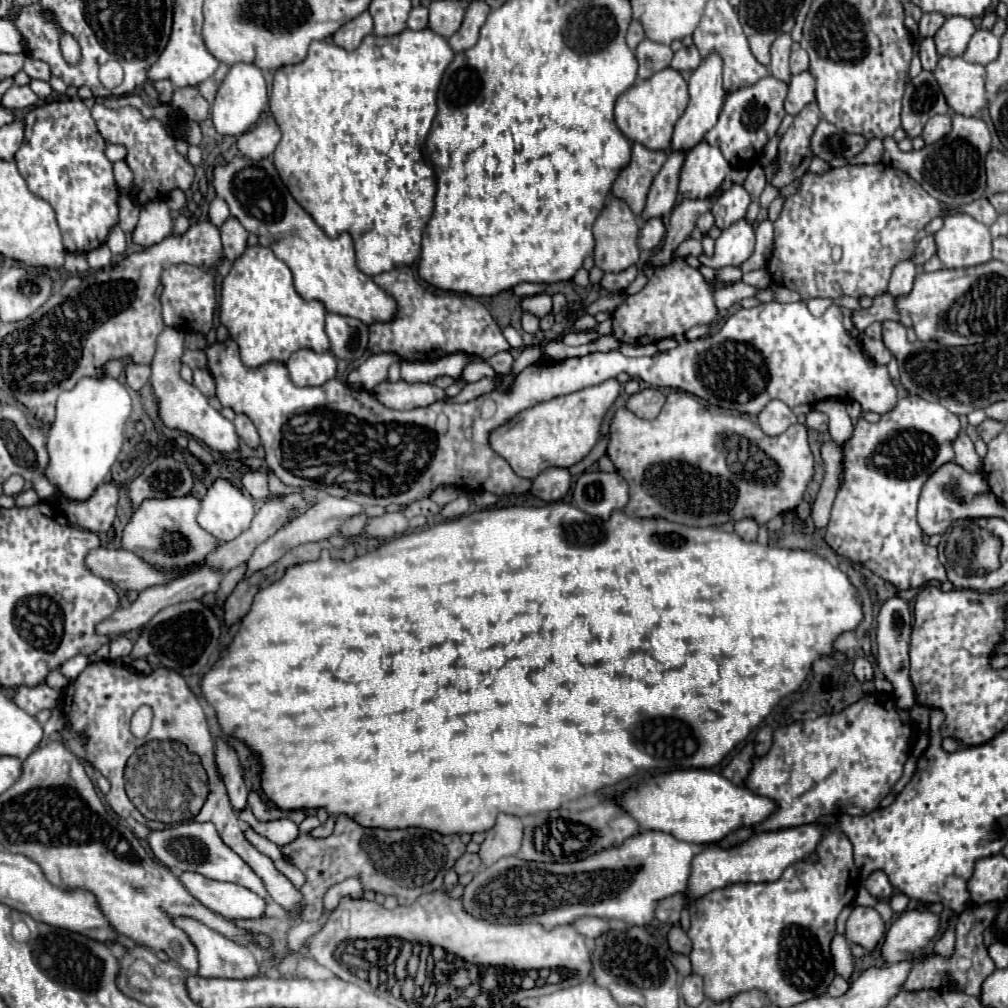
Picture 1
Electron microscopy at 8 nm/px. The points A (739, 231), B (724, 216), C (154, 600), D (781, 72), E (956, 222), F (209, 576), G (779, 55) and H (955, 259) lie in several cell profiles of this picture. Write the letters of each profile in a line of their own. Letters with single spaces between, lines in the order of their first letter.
A
B
C F
D G
E H

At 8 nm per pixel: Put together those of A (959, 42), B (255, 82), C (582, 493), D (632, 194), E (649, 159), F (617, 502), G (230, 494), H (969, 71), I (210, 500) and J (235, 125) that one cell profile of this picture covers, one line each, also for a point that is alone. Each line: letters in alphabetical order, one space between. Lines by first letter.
A
B J
C F
D E
G I
H

